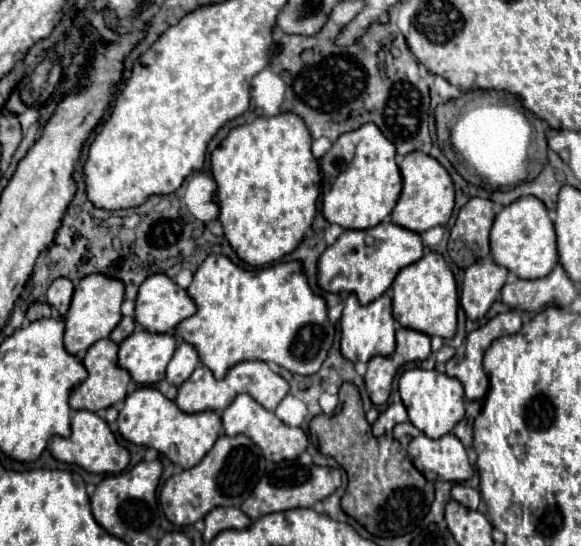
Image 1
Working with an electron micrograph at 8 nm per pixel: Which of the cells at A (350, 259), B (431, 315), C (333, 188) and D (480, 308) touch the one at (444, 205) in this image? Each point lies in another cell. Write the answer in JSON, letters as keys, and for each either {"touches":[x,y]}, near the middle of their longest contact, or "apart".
{"A":{"touches":[404,228]},"B":"apart","C":{"touches":[400,189]},"D":"apart"}

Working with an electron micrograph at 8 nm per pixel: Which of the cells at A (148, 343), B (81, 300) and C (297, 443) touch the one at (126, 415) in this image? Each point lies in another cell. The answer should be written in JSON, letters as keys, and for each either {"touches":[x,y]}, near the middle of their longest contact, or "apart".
{"A":{"touches":[147,385]},"B":"apart","C":{"touches":[221,423]}}

